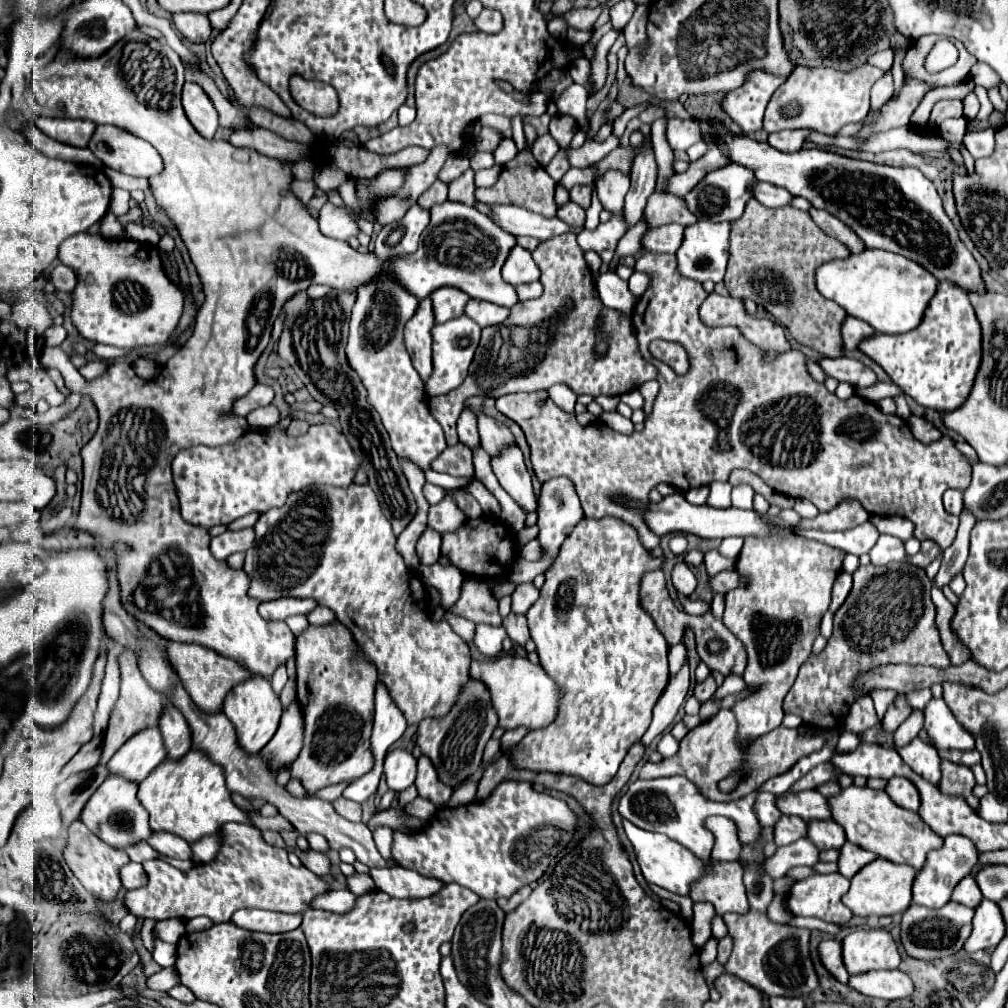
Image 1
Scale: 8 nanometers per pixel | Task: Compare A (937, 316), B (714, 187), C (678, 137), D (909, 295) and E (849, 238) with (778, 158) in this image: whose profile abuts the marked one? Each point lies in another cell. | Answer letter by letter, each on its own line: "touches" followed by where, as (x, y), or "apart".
A: touches (954, 286)
B: touches (748, 167)
C: touches (700, 130)
D: touches (908, 259)
E: touches (842, 223)

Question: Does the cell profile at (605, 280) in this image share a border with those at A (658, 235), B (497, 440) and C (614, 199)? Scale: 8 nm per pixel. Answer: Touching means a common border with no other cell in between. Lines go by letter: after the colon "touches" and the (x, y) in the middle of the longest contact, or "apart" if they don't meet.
A: apart
B: apart
C: apart

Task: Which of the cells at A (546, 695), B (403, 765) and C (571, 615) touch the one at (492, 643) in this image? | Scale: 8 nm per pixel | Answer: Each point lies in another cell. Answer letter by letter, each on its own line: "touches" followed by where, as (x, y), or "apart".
A: touches (495, 657)
B: apart
C: apart

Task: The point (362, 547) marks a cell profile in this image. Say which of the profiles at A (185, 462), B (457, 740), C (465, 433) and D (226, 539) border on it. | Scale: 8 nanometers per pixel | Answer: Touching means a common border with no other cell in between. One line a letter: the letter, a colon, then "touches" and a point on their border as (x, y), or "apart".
A: touches (304, 488)
B: touches (451, 705)
C: apart
D: touches (254, 539)

